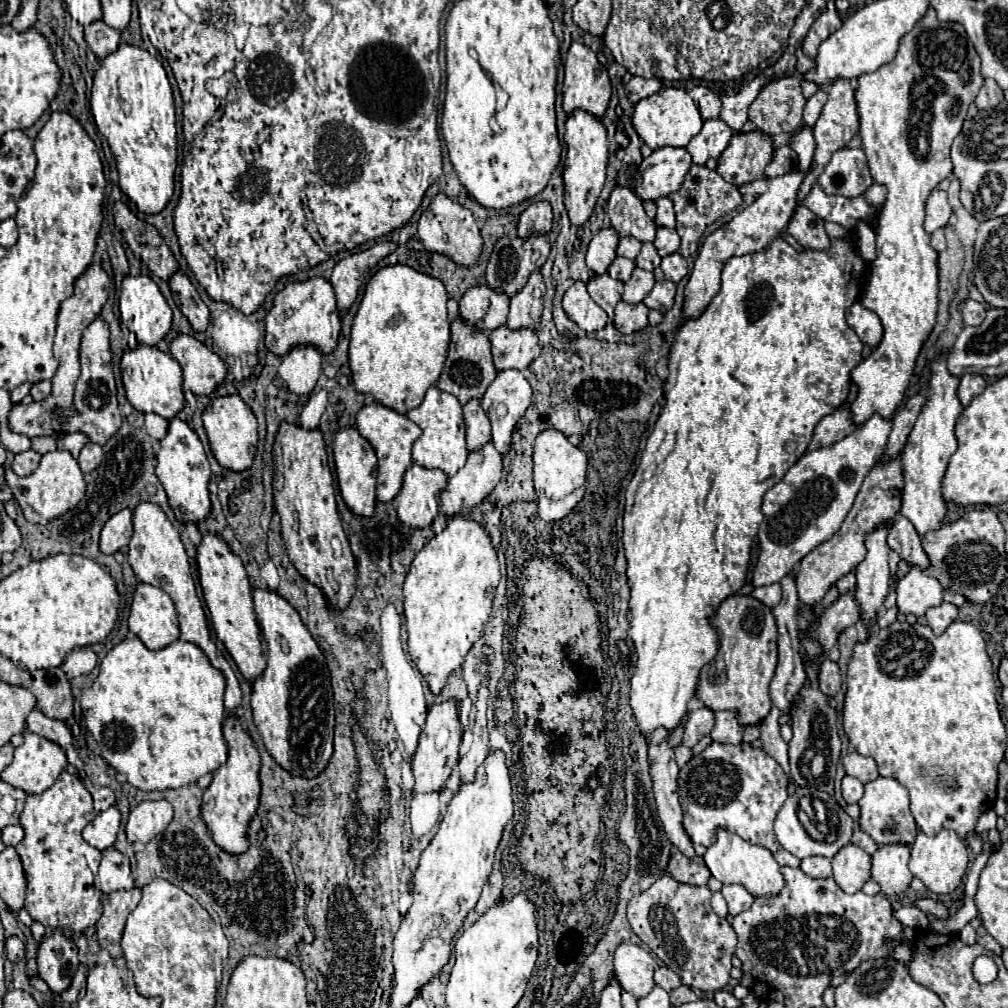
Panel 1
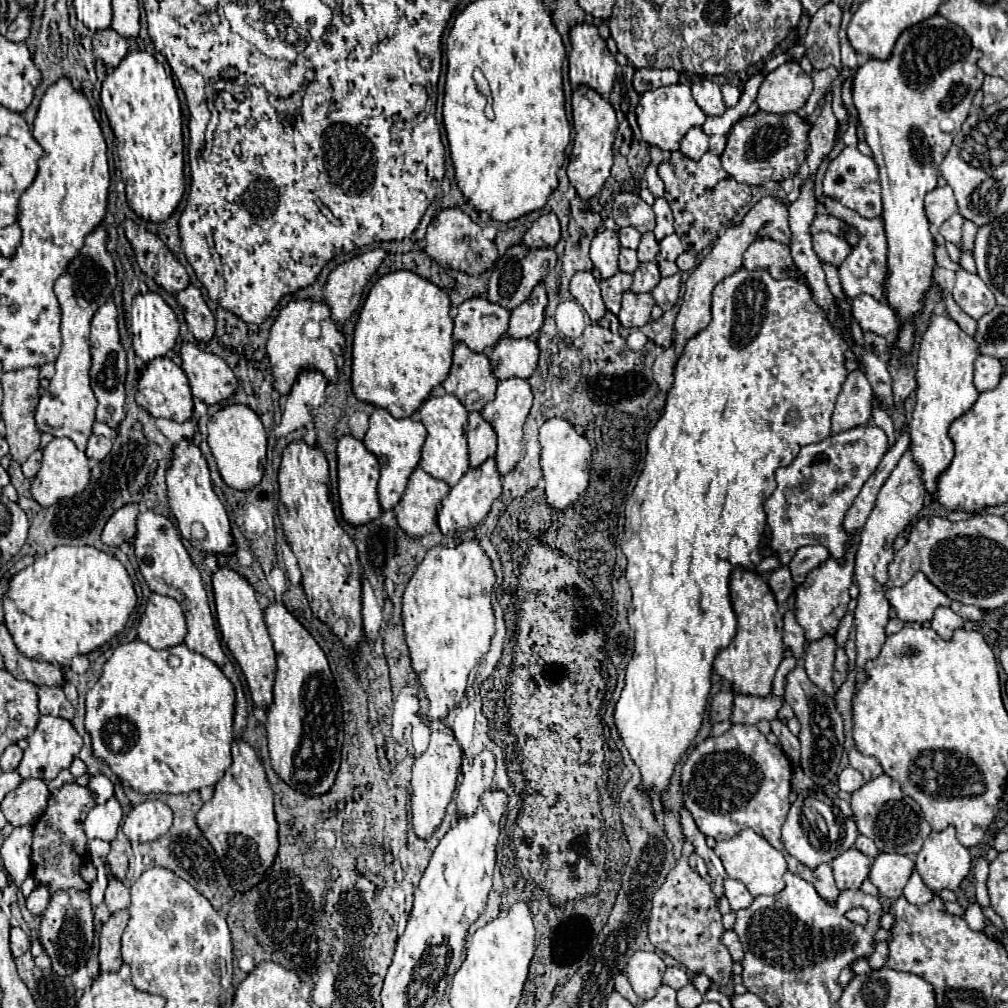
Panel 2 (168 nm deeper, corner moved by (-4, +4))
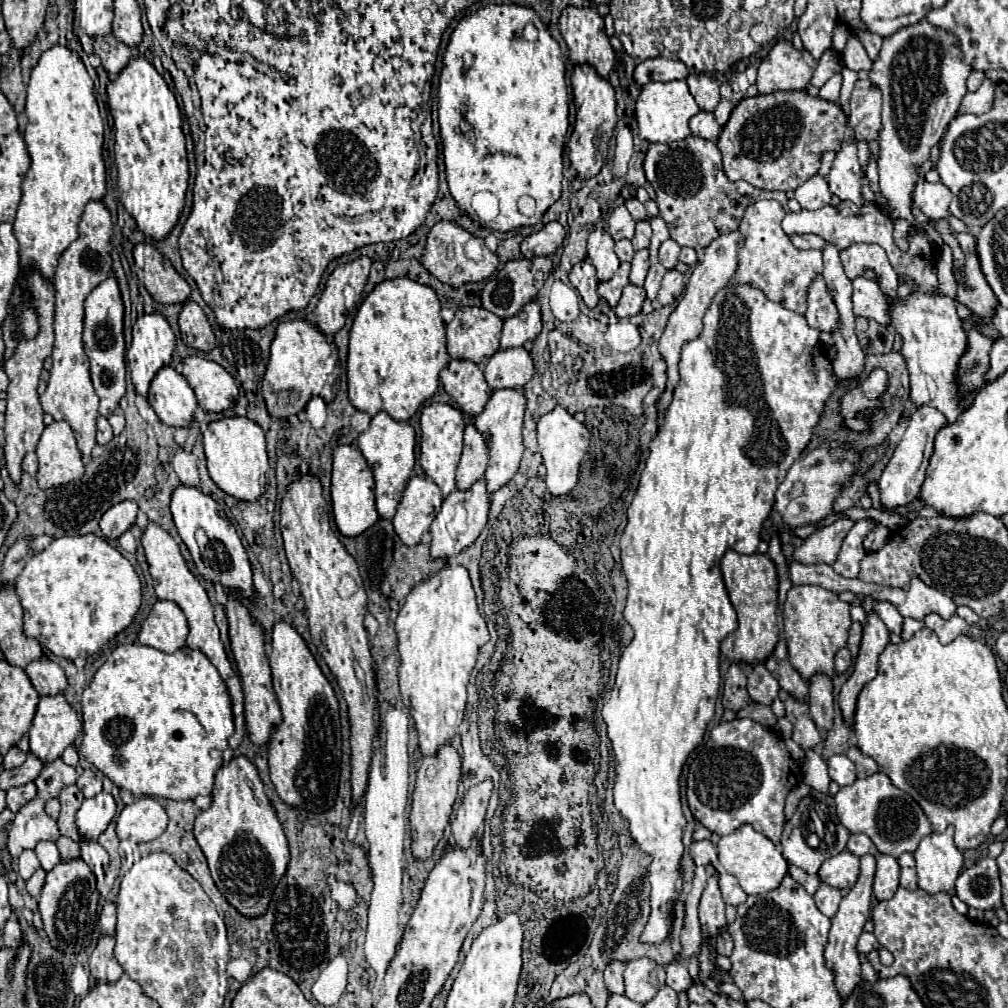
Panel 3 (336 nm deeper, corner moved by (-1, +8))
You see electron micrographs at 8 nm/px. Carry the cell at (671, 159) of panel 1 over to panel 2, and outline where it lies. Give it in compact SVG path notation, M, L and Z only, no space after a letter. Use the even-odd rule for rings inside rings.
M691 128L681 140L679 152L691 160L699 160L707 152L707 148L709 148L709 138L701 132L701 128Z

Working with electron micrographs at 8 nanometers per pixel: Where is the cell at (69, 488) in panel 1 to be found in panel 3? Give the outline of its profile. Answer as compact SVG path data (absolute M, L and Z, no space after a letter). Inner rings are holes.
M52 422L44 428L38 448L38 486L48 490L52 486L64 486L82 478L84 464L74 440L74 432L68 422Z

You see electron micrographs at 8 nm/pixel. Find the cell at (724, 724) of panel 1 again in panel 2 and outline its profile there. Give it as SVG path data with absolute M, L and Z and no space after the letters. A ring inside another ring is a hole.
M737 694L733 700L733 724L757 724L759 720L773 720L777 718L777 710L781 708L781 700L777 698L757 698L757 696L743 696Z

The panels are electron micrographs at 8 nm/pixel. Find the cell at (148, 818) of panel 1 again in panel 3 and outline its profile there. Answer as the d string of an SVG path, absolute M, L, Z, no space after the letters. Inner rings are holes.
M140 798L120 812L116 820L116 834L120 840L128 838L132 842L150 842L158 838L168 824L166 810L156 798Z

